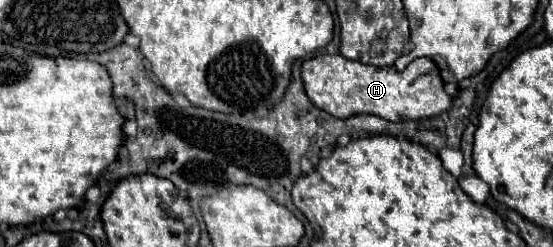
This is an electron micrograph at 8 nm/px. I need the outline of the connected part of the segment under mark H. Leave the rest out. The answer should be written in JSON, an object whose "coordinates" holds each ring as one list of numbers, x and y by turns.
{"coordinates":[[322,54,304,60,300,74,310,102,336,118,376,114,392,122,418,120,436,116,452,104,452,96,444,92,444,82,430,58,416,58,398,72,394,66,374,68,370,64,346,60,340,54]]}

